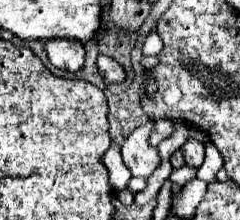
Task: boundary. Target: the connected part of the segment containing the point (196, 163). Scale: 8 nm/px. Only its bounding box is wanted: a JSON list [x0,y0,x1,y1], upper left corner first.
[182,139,204,167]

